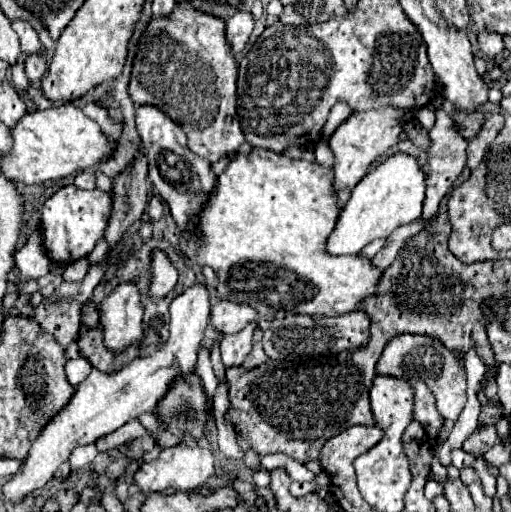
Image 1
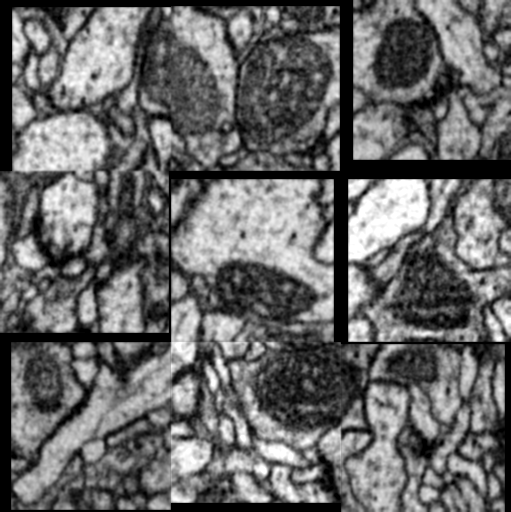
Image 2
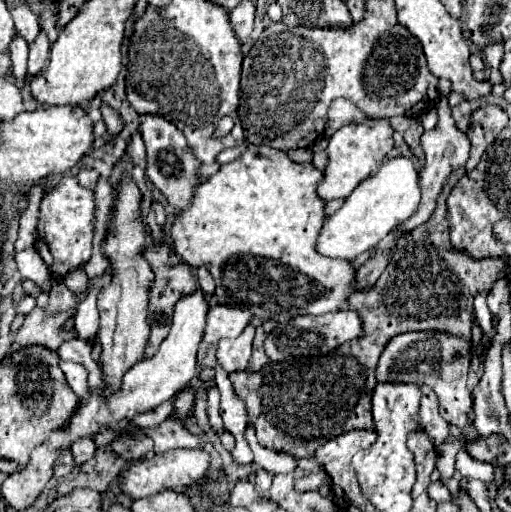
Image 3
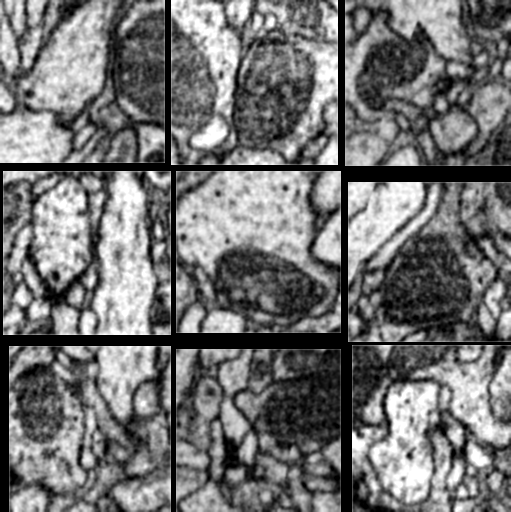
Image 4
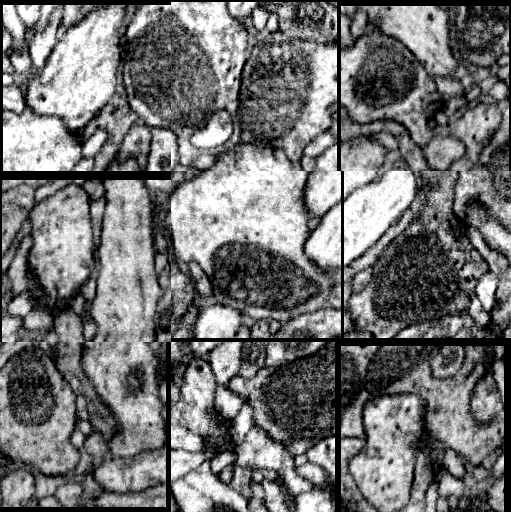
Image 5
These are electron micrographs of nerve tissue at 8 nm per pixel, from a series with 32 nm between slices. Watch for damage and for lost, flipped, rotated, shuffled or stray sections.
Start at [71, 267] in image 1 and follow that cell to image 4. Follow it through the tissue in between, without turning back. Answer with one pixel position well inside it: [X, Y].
[75, 294]

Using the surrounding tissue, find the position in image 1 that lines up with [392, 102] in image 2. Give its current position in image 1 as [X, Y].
[380, 113]

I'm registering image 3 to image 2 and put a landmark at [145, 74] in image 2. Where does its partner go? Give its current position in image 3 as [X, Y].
[133, 68]

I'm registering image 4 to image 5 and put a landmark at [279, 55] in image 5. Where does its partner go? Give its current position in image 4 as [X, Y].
[277, 57]

